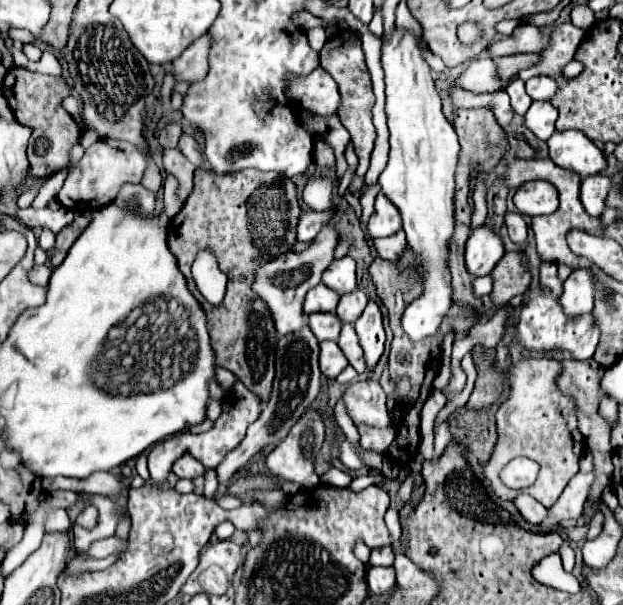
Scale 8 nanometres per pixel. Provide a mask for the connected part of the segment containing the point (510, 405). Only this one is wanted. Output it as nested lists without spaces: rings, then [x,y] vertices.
[[[523,359],[511,369],[509,399],[503,401],[495,413],[499,441],[483,471],[501,499],[513,501],[513,497],[517,497],[517,491],[503,485],[499,473],[511,459],[519,455],[539,463],[541,469],[537,481],[521,491],[529,493],[545,507],[555,505],[565,485],[579,473],[579,457],[585,451],[585,439],[577,429],[577,403],[557,389],[557,377],[561,375],[561,369],[561,363],[555,359]]]

